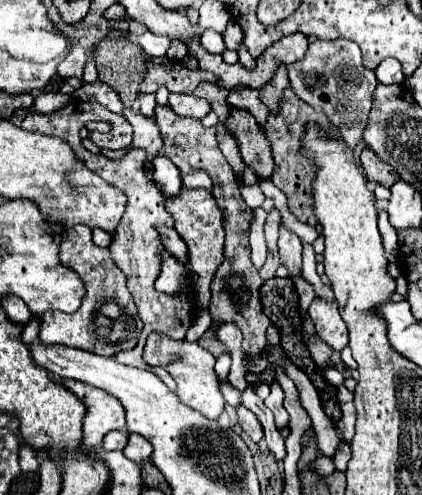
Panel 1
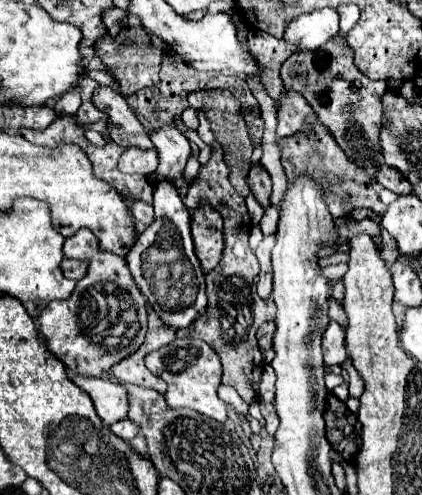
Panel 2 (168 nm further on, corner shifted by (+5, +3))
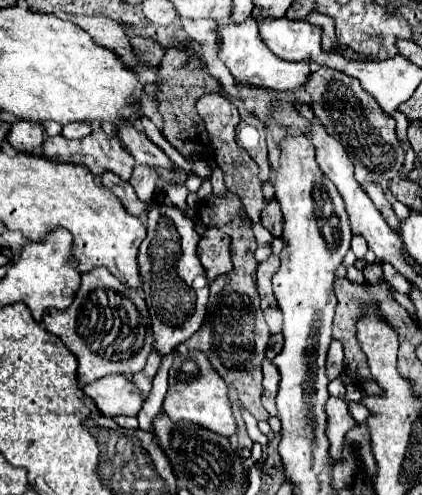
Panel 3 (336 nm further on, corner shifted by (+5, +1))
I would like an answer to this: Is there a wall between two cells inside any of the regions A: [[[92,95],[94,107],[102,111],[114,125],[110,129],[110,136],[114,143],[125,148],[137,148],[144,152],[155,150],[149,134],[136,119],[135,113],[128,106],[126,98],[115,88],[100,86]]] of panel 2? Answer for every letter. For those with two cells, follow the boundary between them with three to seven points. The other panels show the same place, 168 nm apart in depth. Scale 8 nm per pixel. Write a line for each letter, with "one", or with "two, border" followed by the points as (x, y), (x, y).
A: one

